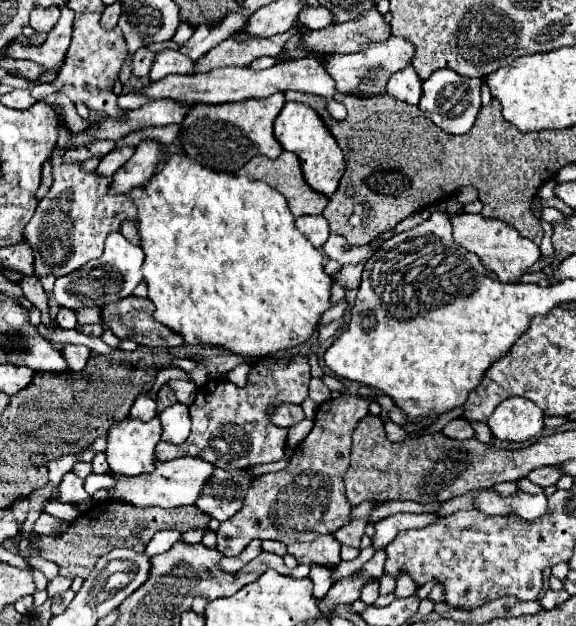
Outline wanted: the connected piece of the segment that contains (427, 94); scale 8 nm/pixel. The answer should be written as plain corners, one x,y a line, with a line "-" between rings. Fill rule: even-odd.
449,69
435,71
431,79
423,83
423,97
419,101
419,107
425,113
425,117
429,117
445,133
463,135
473,127
477,111
481,107
481,79
461,77

